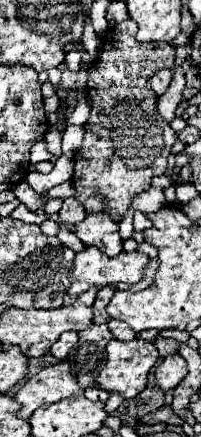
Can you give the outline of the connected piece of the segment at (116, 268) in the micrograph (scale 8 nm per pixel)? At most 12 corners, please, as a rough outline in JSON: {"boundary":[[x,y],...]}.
{"boundary":[[95,246],[75,254],[69,294],[91,286],[137,284],[149,258]]}

